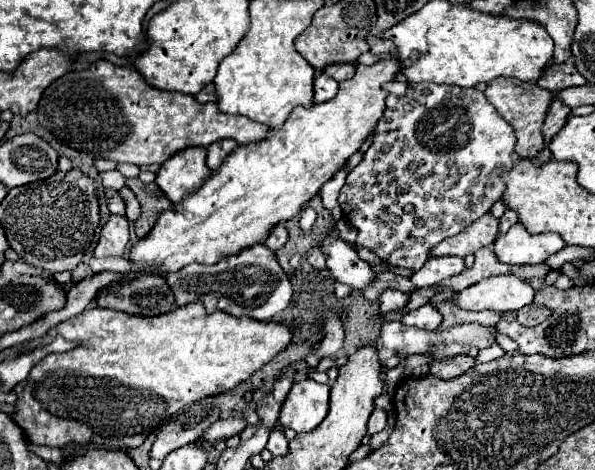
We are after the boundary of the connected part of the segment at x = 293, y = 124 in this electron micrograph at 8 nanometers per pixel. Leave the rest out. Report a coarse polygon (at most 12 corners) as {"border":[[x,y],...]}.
{"border":[[399,60],[237,146],[131,248],[165,274],[263,242],[383,116]]}

